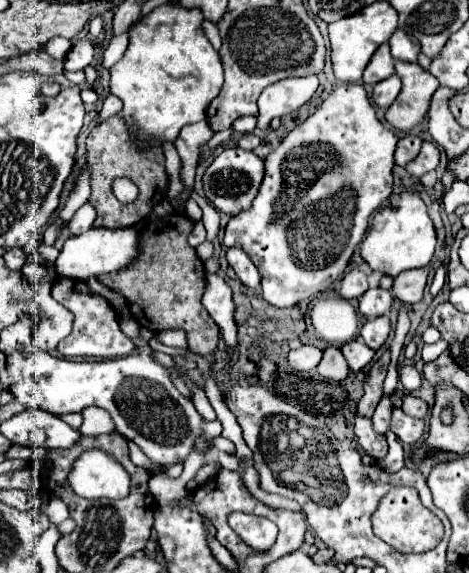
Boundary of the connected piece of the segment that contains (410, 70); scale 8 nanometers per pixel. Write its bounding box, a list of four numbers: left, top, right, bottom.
[386,62,438,132]

